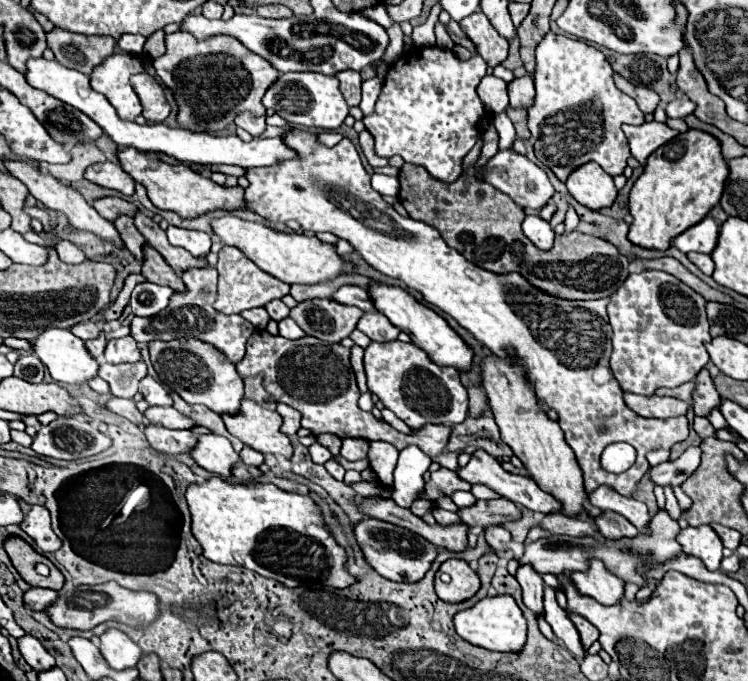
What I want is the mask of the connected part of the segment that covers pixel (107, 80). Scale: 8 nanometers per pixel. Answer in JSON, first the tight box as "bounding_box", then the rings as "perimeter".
{"bounding_box":[91,54,145,120],"perimeter":[[[113,54],[91,72],[91,88],[105,94],[121,120],[135,120],[141,114],[137,94],[129,84],[129,76],[143,72],[145,60],[133,54]]]}

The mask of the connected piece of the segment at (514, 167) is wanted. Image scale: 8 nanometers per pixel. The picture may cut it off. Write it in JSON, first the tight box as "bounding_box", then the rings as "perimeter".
{"bounding_box":[481,150,553,208],"perimeter":[[[499,150],[493,158],[487,160],[487,164],[481,168],[481,176],[489,176],[489,184],[501,190],[503,194],[509,194],[519,206],[523,208],[543,208],[551,196],[553,196],[553,186],[545,174],[543,168],[539,168],[535,162],[531,162],[527,156],[517,154],[515,150]]]}

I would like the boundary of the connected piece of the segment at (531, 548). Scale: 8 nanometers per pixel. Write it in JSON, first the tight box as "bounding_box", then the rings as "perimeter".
{"bounding_box":[519,508,683,588],"perimeter":[[[659,508],[657,514],[651,518],[651,524],[647,526],[647,532],[641,532],[633,538],[611,540],[599,532],[595,536],[581,536],[581,538],[551,534],[547,538],[539,538],[537,542],[525,546],[525,554],[519,560],[519,564],[531,564],[539,574],[547,574],[547,572],[561,574],[561,572],[587,570],[589,560],[601,560],[609,572],[615,572],[615,576],[619,576],[621,580],[633,582],[643,588],[643,576],[639,576],[639,560],[643,560],[643,556],[651,556],[655,564],[665,564],[667,560],[675,560],[683,552],[677,542],[679,532],[681,532],[679,522],[671,518],[665,508]]]}

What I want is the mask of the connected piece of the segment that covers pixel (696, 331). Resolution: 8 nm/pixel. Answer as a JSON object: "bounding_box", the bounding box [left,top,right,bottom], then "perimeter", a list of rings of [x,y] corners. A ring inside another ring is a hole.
{"bounding_box":[607,270,711,396],"perimeter":[[[663,270],[629,274],[607,306],[613,326],[611,370],[627,392],[651,396],[657,388],[675,388],[693,380],[709,362],[705,344],[711,340],[705,298]]]}

